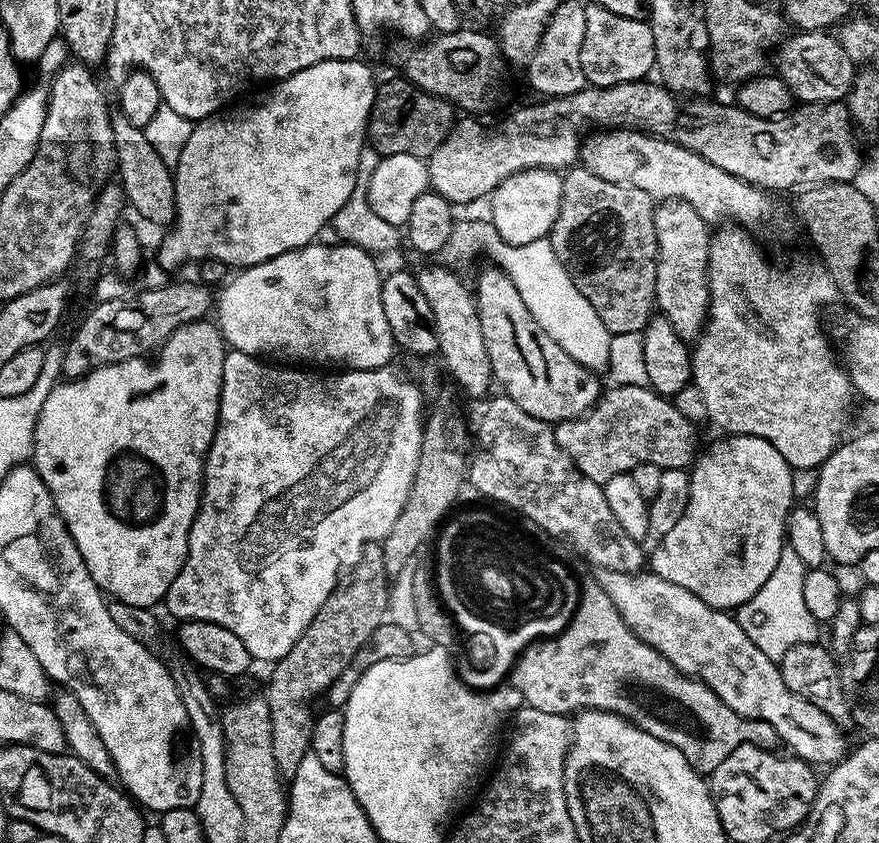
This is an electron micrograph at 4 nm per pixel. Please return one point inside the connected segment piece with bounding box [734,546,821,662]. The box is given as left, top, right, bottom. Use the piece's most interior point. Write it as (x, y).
(776, 619)

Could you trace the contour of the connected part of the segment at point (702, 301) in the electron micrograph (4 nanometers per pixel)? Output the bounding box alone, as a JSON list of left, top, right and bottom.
[653,200,710,342]

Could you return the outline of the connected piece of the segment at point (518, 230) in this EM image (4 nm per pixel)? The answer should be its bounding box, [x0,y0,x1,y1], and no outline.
[490,168,563,244]

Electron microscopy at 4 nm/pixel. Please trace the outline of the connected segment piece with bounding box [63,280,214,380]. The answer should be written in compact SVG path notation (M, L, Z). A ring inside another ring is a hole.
M188 280L177 284L167 282L160 289L145 287L137 296L93 303L76 333L64 344L63 375L69 380L79 380L107 364L147 357L182 326L205 319L213 311L214 292L209 285L193 283Z

